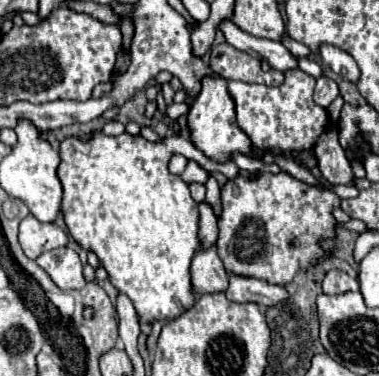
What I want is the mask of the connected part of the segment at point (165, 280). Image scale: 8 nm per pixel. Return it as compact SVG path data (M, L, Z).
M94 130L86 140L72 136L60 142L62 158L62 214L70 236L86 250L94 252L100 264L108 272L108 280L126 294L140 320L152 324L158 318L176 318L194 304L194 294L190 286L190 260L198 250L198 204L192 200L188 184L168 170L168 162L174 154L194 158L208 172L222 172L226 178L238 174L234 162L216 162L198 150L186 136L168 136L160 142L148 142L142 136L132 136L128 132L120 136L106 136L102 130Z

